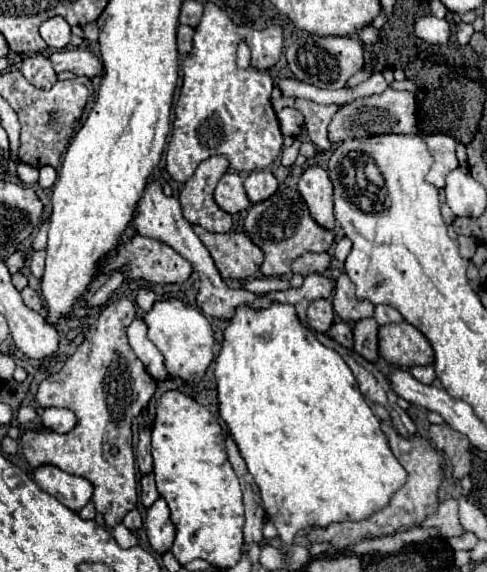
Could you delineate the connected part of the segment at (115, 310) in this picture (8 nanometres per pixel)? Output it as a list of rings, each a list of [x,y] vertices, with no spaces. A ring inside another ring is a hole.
[[[121,297],[108,302],[62,370],[42,380],[36,394],[38,404],[44,408],[60,406],[72,410],[78,416],[78,426],[70,434],[40,430],[24,432],[20,438],[20,446],[32,470],[50,464],[68,474],[90,480],[94,486],[92,502],[104,516],[108,530],[114,530],[124,514],[136,508],[138,490],[130,426],[156,392],[156,380],[146,372],[126,338],[126,328],[134,318],[136,306],[132,300]]]

